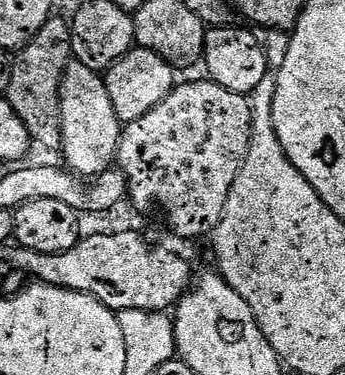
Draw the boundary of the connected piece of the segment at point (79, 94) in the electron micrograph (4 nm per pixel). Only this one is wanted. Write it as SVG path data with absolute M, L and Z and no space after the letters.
M67 60L62 70L62 80L58 82L58 114L62 120L60 156L65 168L79 177L91 179L107 172L115 164L118 140L122 137L124 125L116 111L112 111L108 87L100 74L84 67L84 63Z

